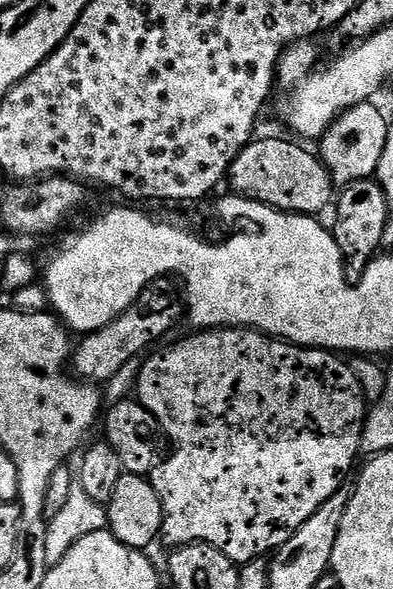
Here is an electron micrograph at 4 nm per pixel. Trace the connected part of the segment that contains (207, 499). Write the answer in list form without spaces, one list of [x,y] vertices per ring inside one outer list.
[[[222,328],[219,330],[193,332],[190,338],[185,338],[182,342],[177,342],[174,346],[169,346],[166,350],[159,351],[158,354],[152,354],[153,353],[150,353],[148,357],[142,361],[141,371],[137,377],[137,384],[135,387],[135,398],[136,401],[143,403],[144,406],[153,413],[153,419],[156,420],[158,427],[163,431],[164,437],[166,434],[166,436],[173,441],[173,451],[170,452],[169,459],[167,459],[166,462],[164,459],[160,464],[154,466],[151,475],[153,487],[159,496],[161,507],[163,508],[163,524],[161,525],[160,537],[162,539],[166,538],[171,544],[170,547],[176,548],[178,546],[191,546],[194,544],[213,546],[219,552],[223,552],[227,555],[233,562],[244,564],[251,561],[253,558],[260,558],[280,548],[281,545],[335,493],[335,491],[342,489],[344,482],[341,481],[344,480],[345,473],[352,468],[353,461],[356,460],[357,456],[359,457],[359,453],[361,452],[361,434],[364,431],[367,415],[367,399],[365,395],[361,393],[359,380],[355,380],[355,372],[351,372],[348,361],[343,360],[343,362],[340,362],[340,360],[337,359],[340,357],[338,357],[336,353],[327,350],[315,350],[304,346],[295,346],[292,342],[278,340],[269,337],[268,334],[262,334],[260,330],[247,330],[244,328]]]

